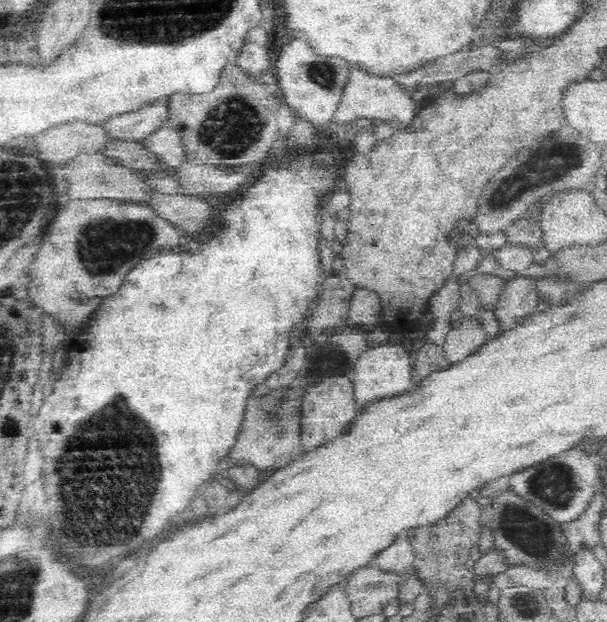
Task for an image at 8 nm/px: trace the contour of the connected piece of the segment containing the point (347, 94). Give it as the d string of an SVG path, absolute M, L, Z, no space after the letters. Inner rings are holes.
M349 66L349 79L343 86L341 102L332 116L335 124L346 124L348 121L355 121L360 118L381 118L395 126L406 126L413 120L419 104L412 99L412 95L406 91L393 77L374 76L365 72L359 66Z

